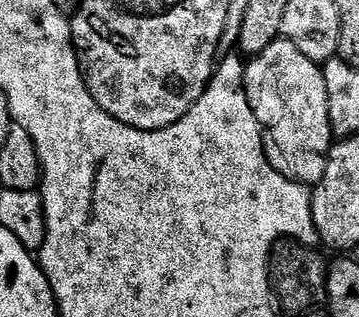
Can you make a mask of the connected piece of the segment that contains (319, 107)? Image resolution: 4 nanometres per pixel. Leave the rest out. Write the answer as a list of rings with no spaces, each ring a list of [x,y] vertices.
[[[277,38],[247,61],[244,70],[244,89],[262,126],[264,153],[270,166],[274,166],[274,170],[278,170],[286,179],[294,180],[297,184],[315,186],[322,174],[326,174],[328,153],[331,152],[334,143],[323,67],[306,58],[306,54],[302,54],[302,50],[294,46],[294,42]]]

